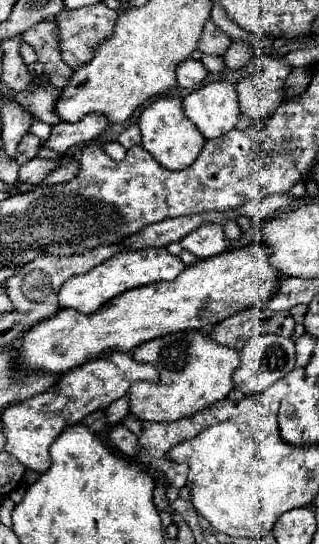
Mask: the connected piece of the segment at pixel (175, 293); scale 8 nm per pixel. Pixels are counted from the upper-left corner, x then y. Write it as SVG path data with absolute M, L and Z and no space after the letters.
M257 242L257 244L249 244L245 248L237 248L207 260L199 260L193 266L187 266L175 280L171 282L157 282L157 284L149 284L145 288L135 288L129 292L123 292L121 296L115 296L113 300L109 300L109 304L103 304L97 312L85 316L77 310L59 310L53 318L39 322L37 326L33 326L23 338L21 338L21 348L19 350L19 358L17 362L21 364L21 370L43 370L43 372L53 372L53 374L61 374L61 372L69 372L71 368L77 368L89 360L95 360L103 354L107 354L109 350L119 350L119 352L131 352L135 346L165 336L165 334L173 334L173 332L183 332L183 330L207 330L207 326L219 324L221 320L241 312L243 308L249 306L257 306L263 304L265 300L269 300L273 296L273 292L277 292L277 284L281 284L281 280L285 280L285 276L281 272L277 272L277 268L273 268L269 264L269 248L265 248L265 244Z

